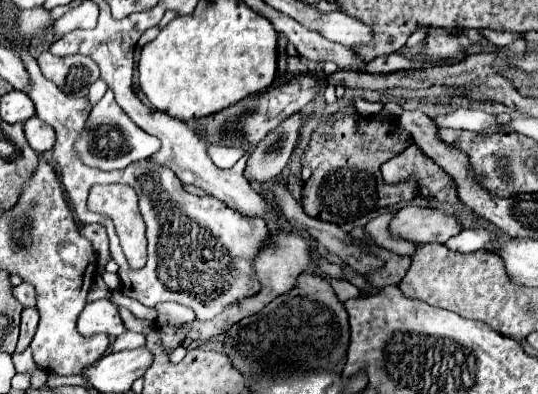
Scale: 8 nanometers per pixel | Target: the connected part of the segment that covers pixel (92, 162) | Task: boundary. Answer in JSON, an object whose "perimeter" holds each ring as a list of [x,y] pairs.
{"perimeter":[[[107,91],[103,95],[103,99],[91,109],[85,127],[83,127],[81,135],[77,137],[75,153],[89,167],[97,167],[97,169],[103,169],[103,171],[113,171],[113,169],[125,169],[127,165],[131,165],[135,161],[149,159],[159,147],[161,147],[159,139],[145,133],[141,127],[137,127],[125,115],[125,111],[115,103],[113,91]]]}

